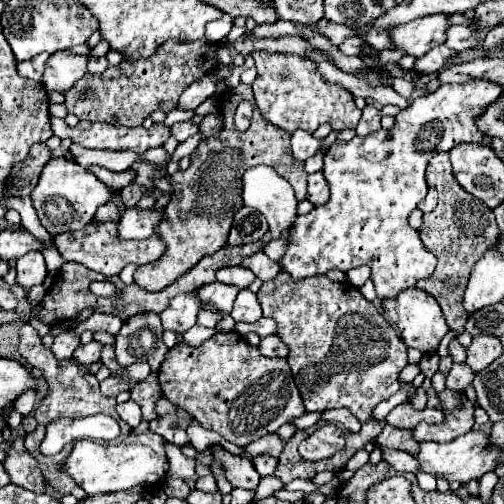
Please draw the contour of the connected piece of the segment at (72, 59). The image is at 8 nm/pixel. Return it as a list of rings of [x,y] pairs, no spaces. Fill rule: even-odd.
[[[55,52],[49,56],[43,72],[43,86],[47,92],[67,92],[75,80],[87,72],[87,56],[73,56],[69,52]]]

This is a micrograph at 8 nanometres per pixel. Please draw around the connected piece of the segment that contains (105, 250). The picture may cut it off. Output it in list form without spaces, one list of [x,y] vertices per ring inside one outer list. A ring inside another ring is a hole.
[[[109,222],[109,224],[103,224],[99,228],[93,228],[93,224],[87,224],[83,230],[77,230],[77,232],[65,232],[65,234],[59,234],[55,236],[55,246],[57,250],[61,252],[63,260],[73,260],[73,262],[79,262],[95,272],[101,272],[105,276],[113,276],[113,274],[119,274],[127,264],[147,264],[147,262],[155,262],[163,250],[165,250],[165,244],[161,242],[159,236],[153,236],[153,238],[145,238],[145,240],[119,240],[117,238],[117,224],[115,222]]]

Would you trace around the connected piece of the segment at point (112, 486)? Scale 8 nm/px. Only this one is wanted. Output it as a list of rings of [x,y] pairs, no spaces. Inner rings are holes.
[[[143,432],[139,436],[129,434],[121,444],[97,444],[91,440],[75,442],[67,462],[63,462],[61,472],[69,474],[77,486],[81,486],[89,496],[129,490],[137,484],[155,484],[167,476],[167,456],[163,448],[163,438],[153,432]]]

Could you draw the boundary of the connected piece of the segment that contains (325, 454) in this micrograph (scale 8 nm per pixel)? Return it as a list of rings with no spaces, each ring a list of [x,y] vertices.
[[[325,424],[299,444],[299,454],[307,460],[331,458],[345,446],[345,434],[335,424]]]

